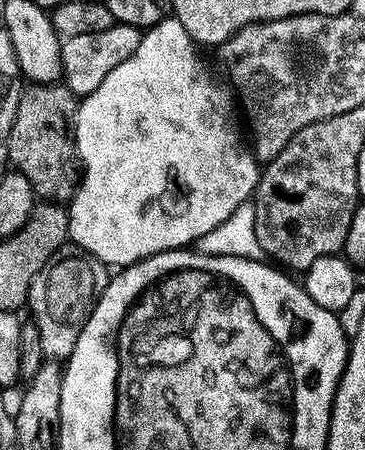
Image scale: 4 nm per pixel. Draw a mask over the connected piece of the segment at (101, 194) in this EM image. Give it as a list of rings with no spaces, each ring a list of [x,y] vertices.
[[[176,18],[160,20],[157,25],[148,29],[142,35],[139,46],[135,46],[135,54],[127,58],[127,62],[119,62],[103,82],[91,95],[84,97],[77,105],[75,113],[75,152],[79,157],[79,164],[83,171],[79,176],[76,192],[68,205],[69,235],[72,243],[77,243],[82,253],[91,255],[102,264],[112,266],[128,266],[155,256],[158,252],[172,252],[192,245],[207,230],[215,230],[219,222],[227,222],[241,204],[246,203],[257,191],[259,179],[259,161],[253,155],[250,145],[241,141],[241,132],[237,129],[237,116],[233,113],[232,104],[235,104],[235,93],[224,79],[221,80],[213,73],[213,68],[201,57],[202,49],[189,37],[187,30]]]

